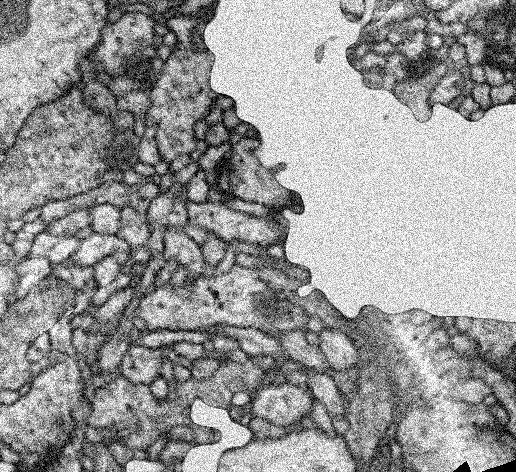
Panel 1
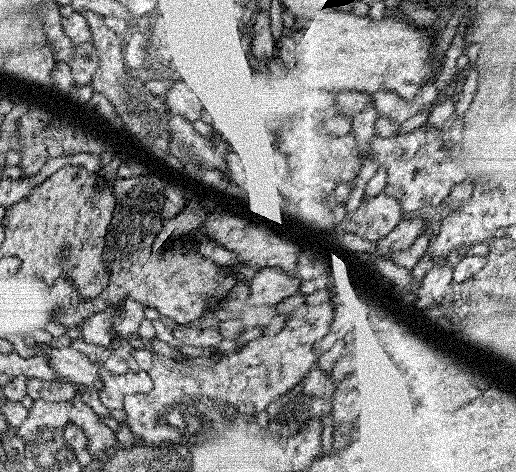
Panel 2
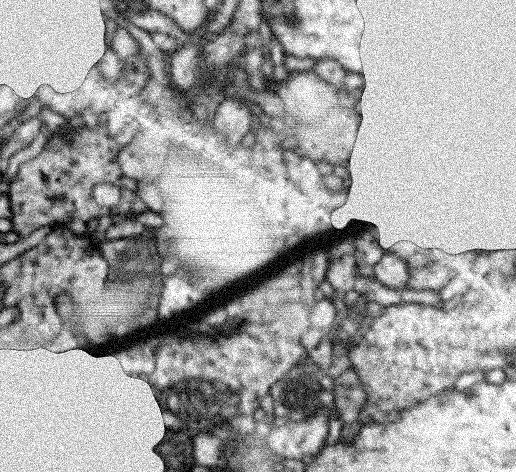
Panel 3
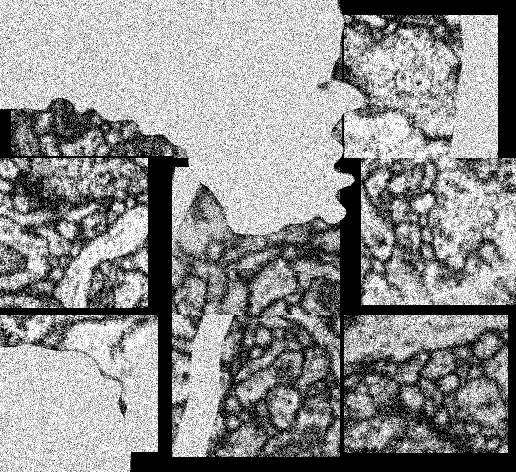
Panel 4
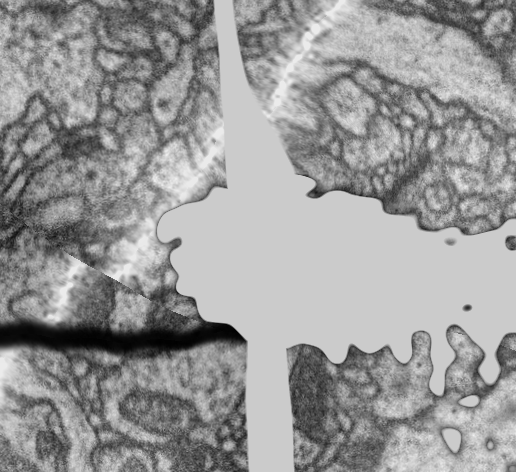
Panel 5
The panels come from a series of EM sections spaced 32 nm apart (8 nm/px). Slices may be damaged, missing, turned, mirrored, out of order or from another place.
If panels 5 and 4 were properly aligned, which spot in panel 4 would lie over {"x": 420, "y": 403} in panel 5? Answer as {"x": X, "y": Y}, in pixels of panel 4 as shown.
{"x": 420, "y": 122}

